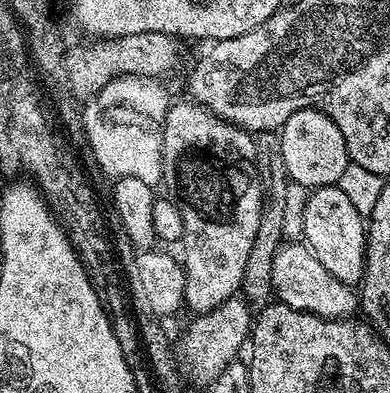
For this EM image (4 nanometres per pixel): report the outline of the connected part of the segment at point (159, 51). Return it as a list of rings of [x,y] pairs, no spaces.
[[[141,32],[115,38],[99,38],[95,44],[71,47],[64,53],[64,77],[76,99],[89,100],[101,88],[120,75],[143,78],[163,78],[177,69],[182,58],[182,41],[174,35],[161,32]]]

